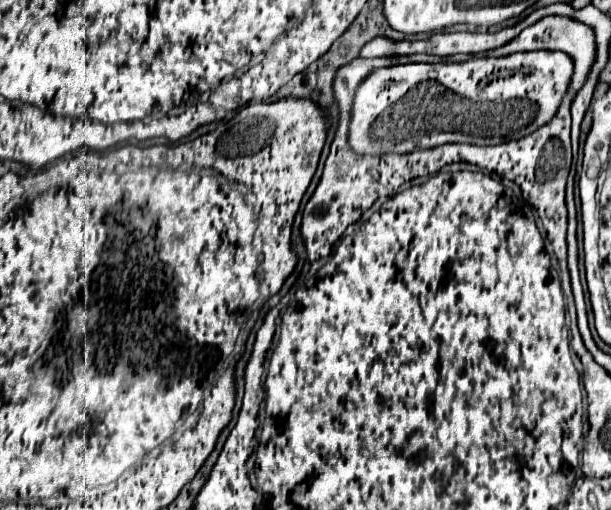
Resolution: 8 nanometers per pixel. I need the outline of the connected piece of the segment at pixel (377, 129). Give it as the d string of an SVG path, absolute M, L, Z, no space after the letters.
M551 50L515 52L501 58L473 56L461 64L397 64L377 68L355 90L349 144L355 154L381 156L389 152L407 154L447 142L485 146L523 138L555 116L547 108L551 104L555 108L561 106L573 68L575 62L569 54Z

